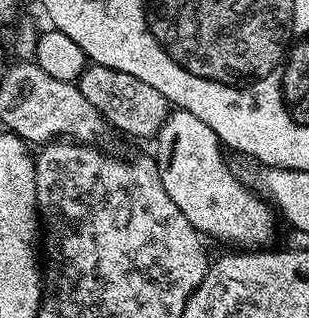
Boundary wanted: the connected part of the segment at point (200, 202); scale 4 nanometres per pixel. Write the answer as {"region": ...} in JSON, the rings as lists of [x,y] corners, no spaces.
{"region":[[[174,109],[165,118],[155,139],[157,167],[167,188],[167,196],[175,200],[179,212],[191,220],[198,234],[230,242],[233,248],[265,248],[270,245],[277,230],[278,215],[274,207],[256,189],[244,186],[233,175],[229,162],[225,159],[223,144],[191,112]]]}

